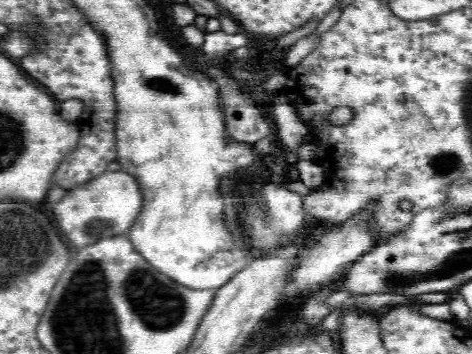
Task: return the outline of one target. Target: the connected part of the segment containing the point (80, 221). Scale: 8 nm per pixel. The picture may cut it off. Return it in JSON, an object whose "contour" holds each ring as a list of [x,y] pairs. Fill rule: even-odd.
{"contour":[[[107,171],[92,180],[70,189],[52,208],[61,234],[72,248],[80,250],[95,245],[101,237],[128,235],[143,208],[142,188],[139,181],[127,171]]]}

